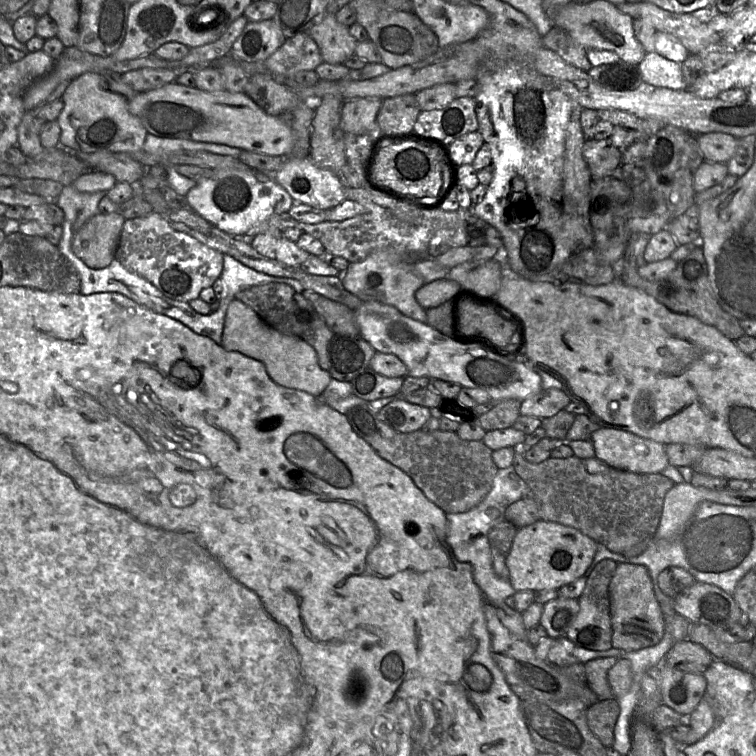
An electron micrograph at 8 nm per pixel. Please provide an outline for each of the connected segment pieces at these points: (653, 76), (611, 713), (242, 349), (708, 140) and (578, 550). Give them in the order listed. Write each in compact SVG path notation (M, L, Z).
M656 52L646 53L639 64L639 72L644 83L673 90L687 90L681 64L671 61Z
M616 698L600 700L586 712L590 730L606 748L613 748L614 730L619 712Z
M237 298L231 300L227 307L220 345L261 361L269 377L277 384L308 392L315 397L320 397L331 380L328 370L323 370L318 364L316 351L311 345L295 335L272 328Z
M714 131L693 135L706 161L727 163L737 150L738 139L731 134Z
M539 519L519 527L506 557L509 582L516 591L550 590L572 583L582 577L591 565L597 542L581 531L556 522Z

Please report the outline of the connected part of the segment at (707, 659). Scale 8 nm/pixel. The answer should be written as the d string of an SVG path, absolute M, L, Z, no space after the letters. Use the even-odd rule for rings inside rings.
M688 639L674 643L665 655L670 667L698 674L703 674L714 660L709 651Z

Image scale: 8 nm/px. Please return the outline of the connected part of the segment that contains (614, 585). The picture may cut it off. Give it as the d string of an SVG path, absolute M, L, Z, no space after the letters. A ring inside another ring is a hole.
M618 563L609 584L612 647L636 651L658 644L665 635L665 621L655 596L648 569L642 565Z

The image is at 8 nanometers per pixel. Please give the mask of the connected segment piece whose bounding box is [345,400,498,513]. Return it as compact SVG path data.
M363 400L345 413L354 432L365 440L384 460L400 468L408 474L416 486L425 496L444 510L445 513L466 512L477 506L489 493L498 467L492 459L492 450L483 441L461 439L454 431L424 431L422 429L401 433L393 430L378 418L378 411L374 411L368 402Z

